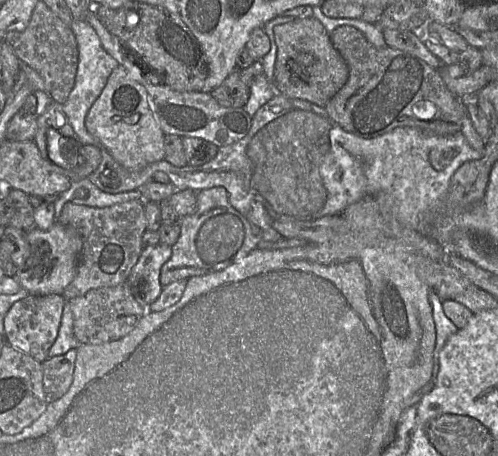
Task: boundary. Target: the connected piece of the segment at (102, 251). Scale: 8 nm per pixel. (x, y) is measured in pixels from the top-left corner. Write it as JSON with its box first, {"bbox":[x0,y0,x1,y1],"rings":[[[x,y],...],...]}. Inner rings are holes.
{"bbox":[58,200,147,301],"rings":[[[132,200],[104,208],[66,203],[58,223],[74,228],[82,238],[76,273],[65,288],[65,301],[79,297],[92,289],[113,287],[127,281],[143,250],[142,237],[147,230],[145,201]]]}

